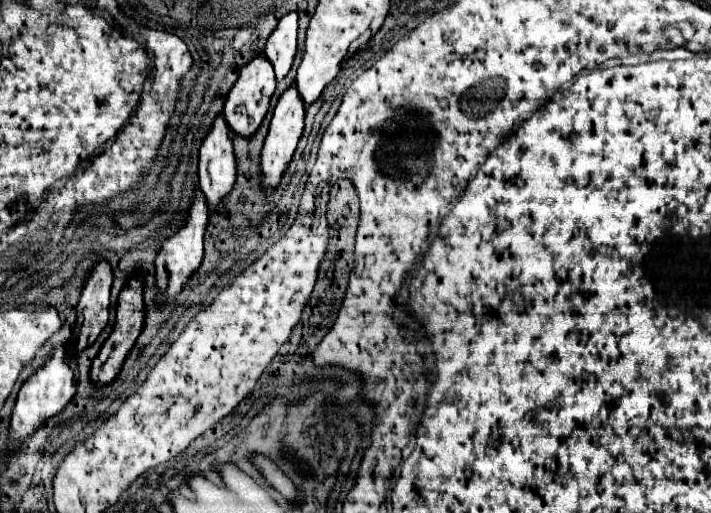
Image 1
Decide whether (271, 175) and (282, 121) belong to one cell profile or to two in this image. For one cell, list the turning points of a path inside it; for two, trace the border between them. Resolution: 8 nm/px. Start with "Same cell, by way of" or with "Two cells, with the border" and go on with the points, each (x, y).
Same cell, by way of (280, 161)

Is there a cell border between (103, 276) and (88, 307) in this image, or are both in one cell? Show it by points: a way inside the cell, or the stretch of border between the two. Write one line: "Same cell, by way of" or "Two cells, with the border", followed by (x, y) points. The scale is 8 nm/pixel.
Same cell, by way of (96, 276)

